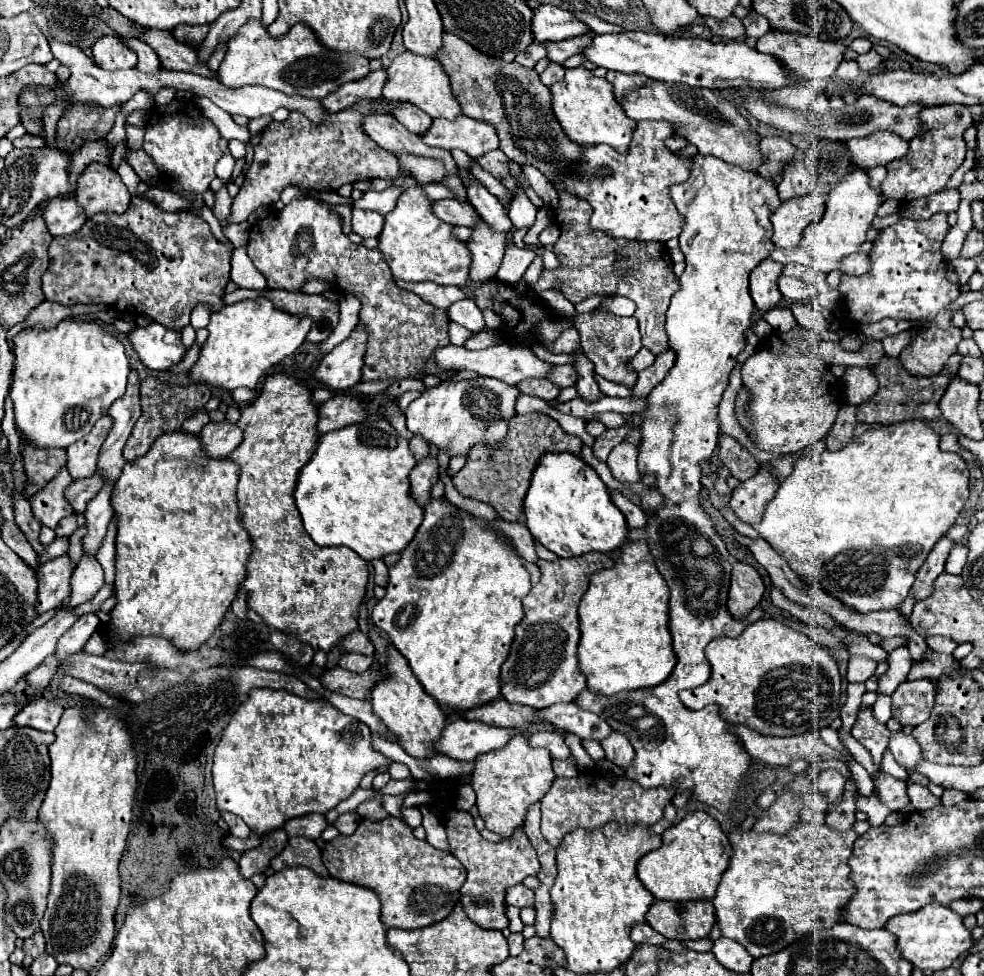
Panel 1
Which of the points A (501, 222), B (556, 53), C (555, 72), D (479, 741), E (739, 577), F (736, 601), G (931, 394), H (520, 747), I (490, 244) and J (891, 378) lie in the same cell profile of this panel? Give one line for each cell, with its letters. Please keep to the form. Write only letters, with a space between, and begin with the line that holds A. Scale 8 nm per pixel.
A
B
C
D
E F
G J
H
I

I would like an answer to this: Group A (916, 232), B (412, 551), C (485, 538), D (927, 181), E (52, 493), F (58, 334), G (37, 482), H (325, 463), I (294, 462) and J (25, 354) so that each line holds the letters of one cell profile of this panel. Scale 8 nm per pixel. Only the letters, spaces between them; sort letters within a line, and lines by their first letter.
A
B C
D
E
F J
G
H
I

